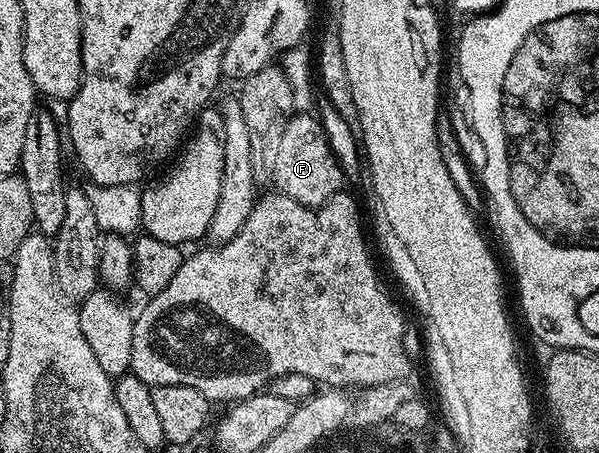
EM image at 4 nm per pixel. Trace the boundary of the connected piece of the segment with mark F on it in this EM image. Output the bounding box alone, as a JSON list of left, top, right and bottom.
[272,112,343,209]

